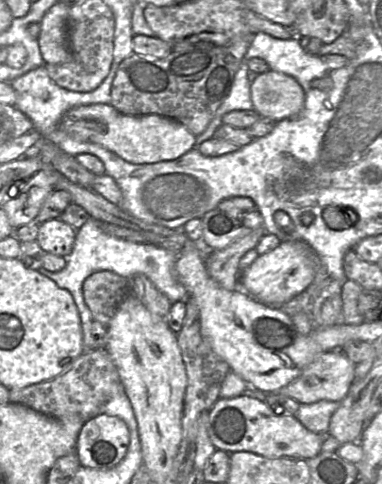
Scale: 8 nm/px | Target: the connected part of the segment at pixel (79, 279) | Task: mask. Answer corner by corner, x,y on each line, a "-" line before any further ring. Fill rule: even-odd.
90,217
76,231
73,249
67,257
64,257
67,264
61,271
50,272
44,267
38,270
42,275
53,280
59,288
69,291
72,295
80,315
84,351
98,348
90,332
93,318
84,302
82,292
83,282
91,274
97,271
112,271
130,280
138,274
143,274
160,292
167,296
171,303
188,299
186,289
174,275
178,254
150,243
135,243
113,237
101,229
101,224
104,222

